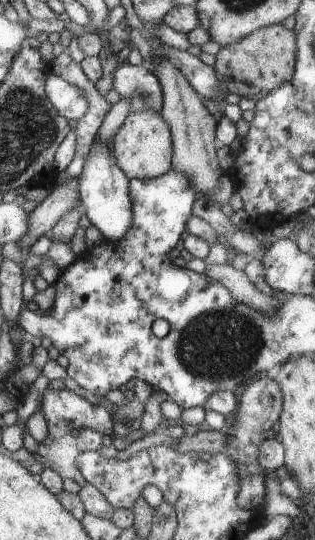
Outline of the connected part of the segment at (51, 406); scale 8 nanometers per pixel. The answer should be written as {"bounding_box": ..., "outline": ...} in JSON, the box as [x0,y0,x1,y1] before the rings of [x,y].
{"bounding_box":[37,388,113,440],"outline":[[[47,388],[37,411],[45,415],[48,434],[55,440],[61,440],[73,430],[91,429],[104,435],[113,432],[112,416],[103,405],[94,405],[66,388]]]}

